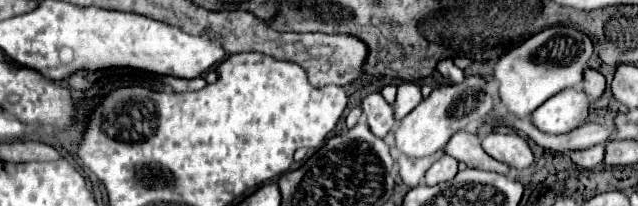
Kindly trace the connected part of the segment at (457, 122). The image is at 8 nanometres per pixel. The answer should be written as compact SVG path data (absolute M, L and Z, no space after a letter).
M471 75L465 77L465 81L459 85L439 85L433 89L431 95L423 99L395 129L395 147L409 157L425 157L443 149L451 135L491 113L495 99L483 91L485 83L487 81L481 75Z

